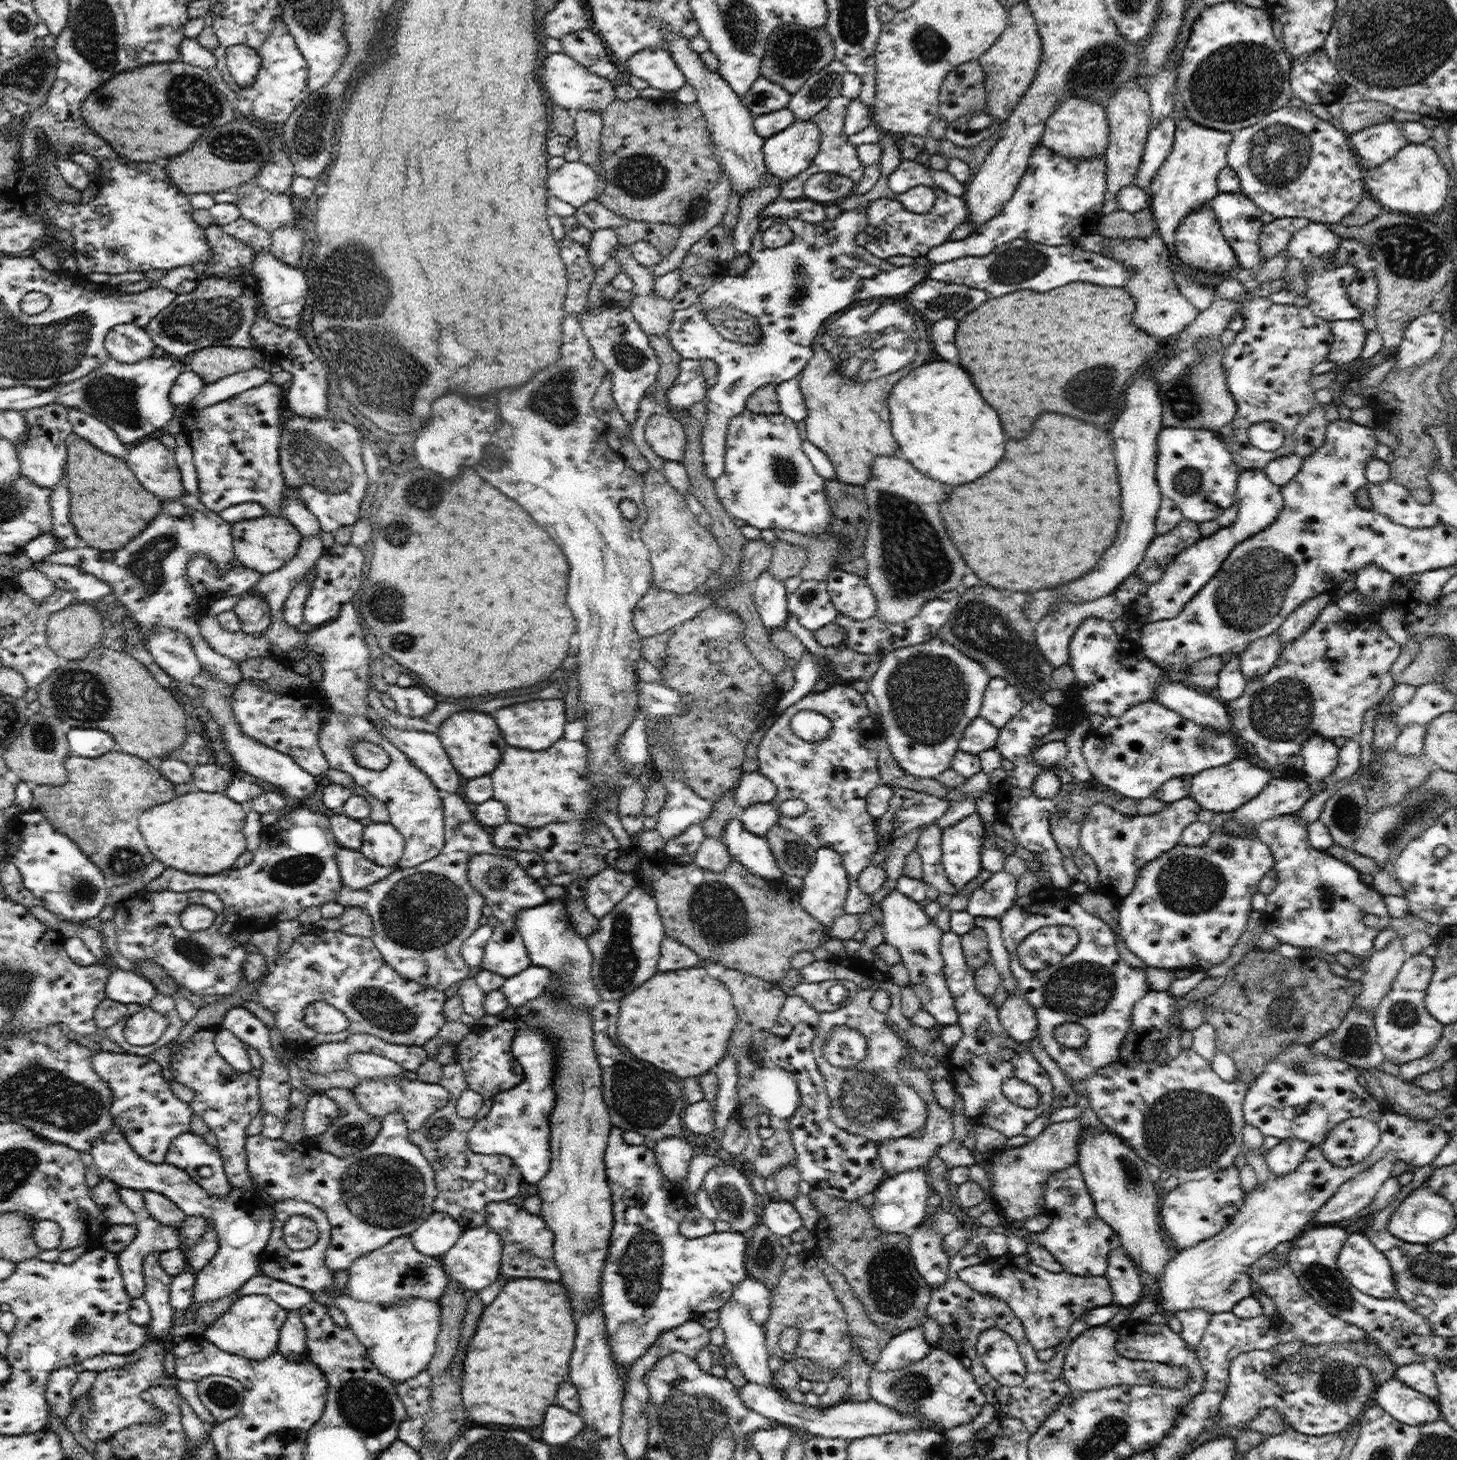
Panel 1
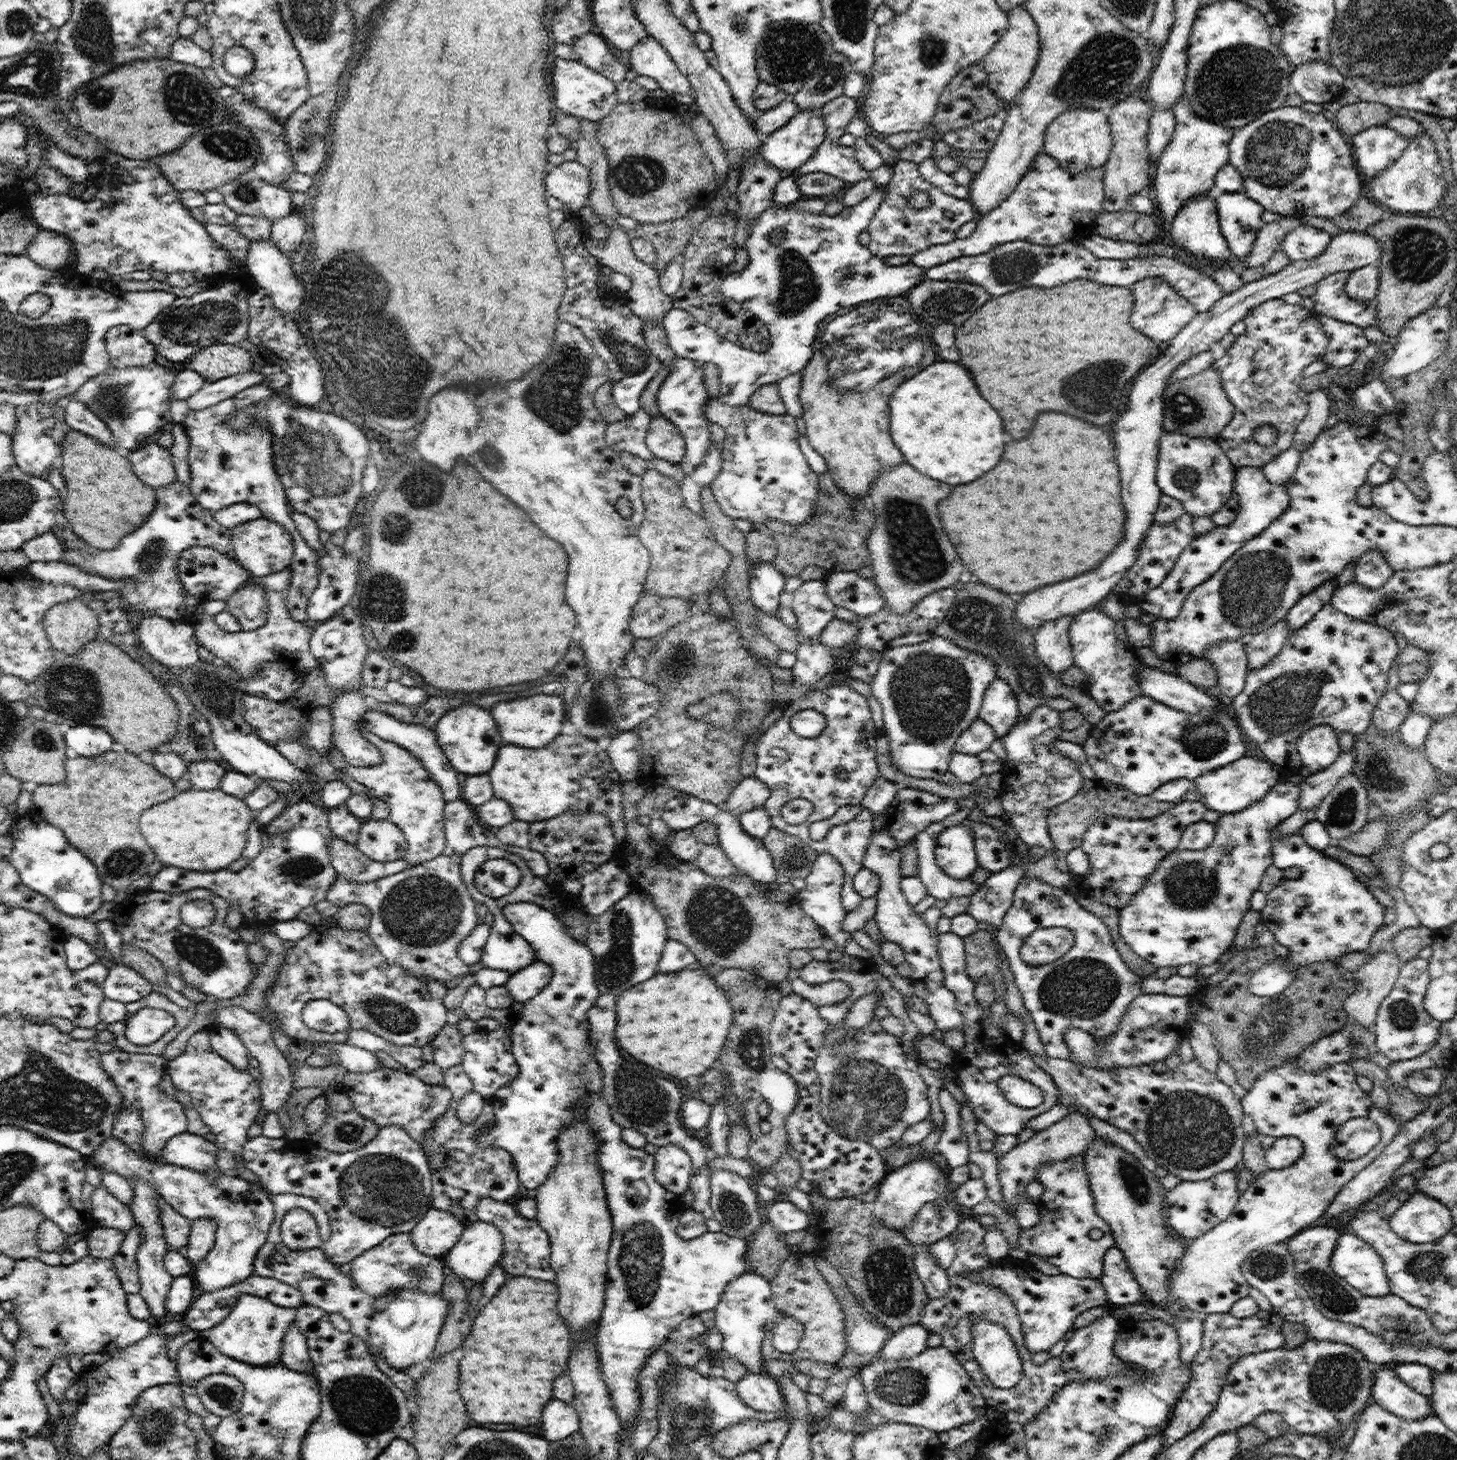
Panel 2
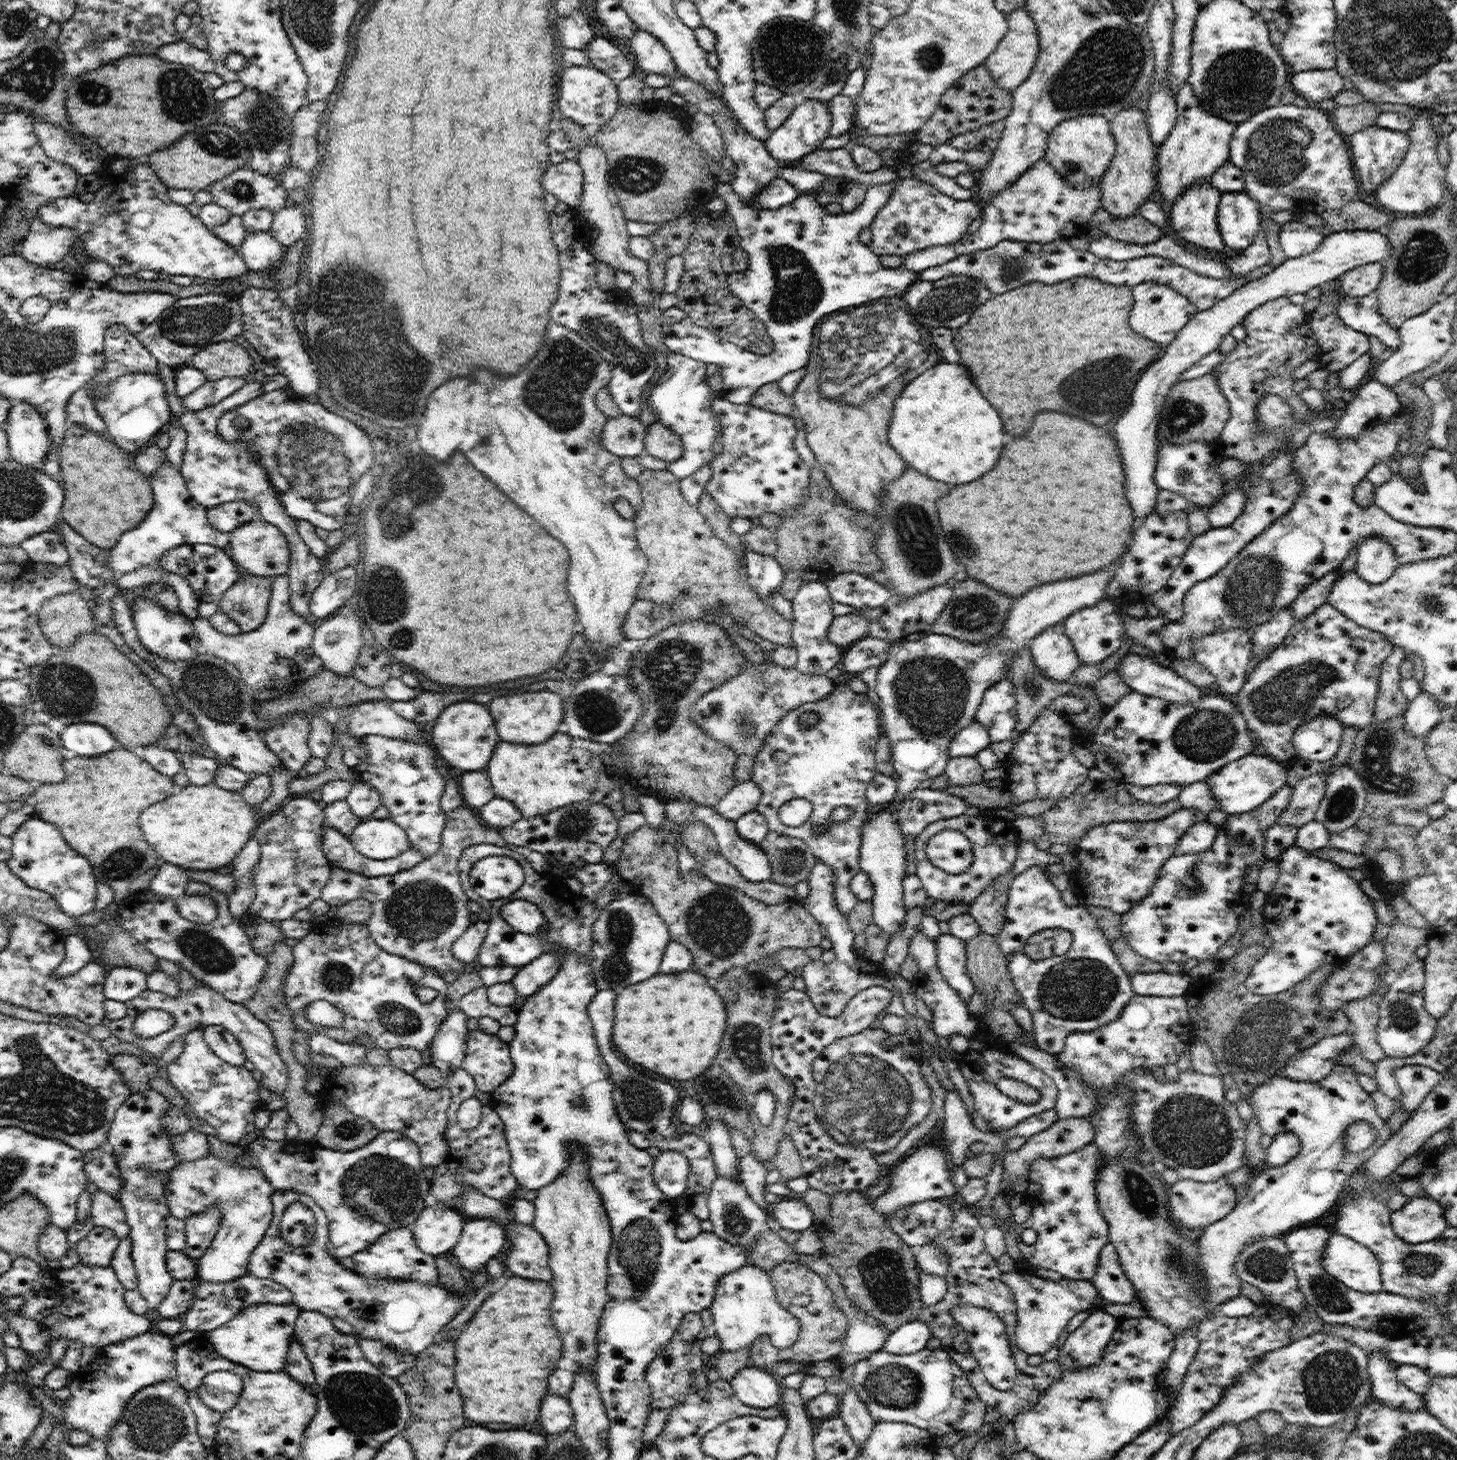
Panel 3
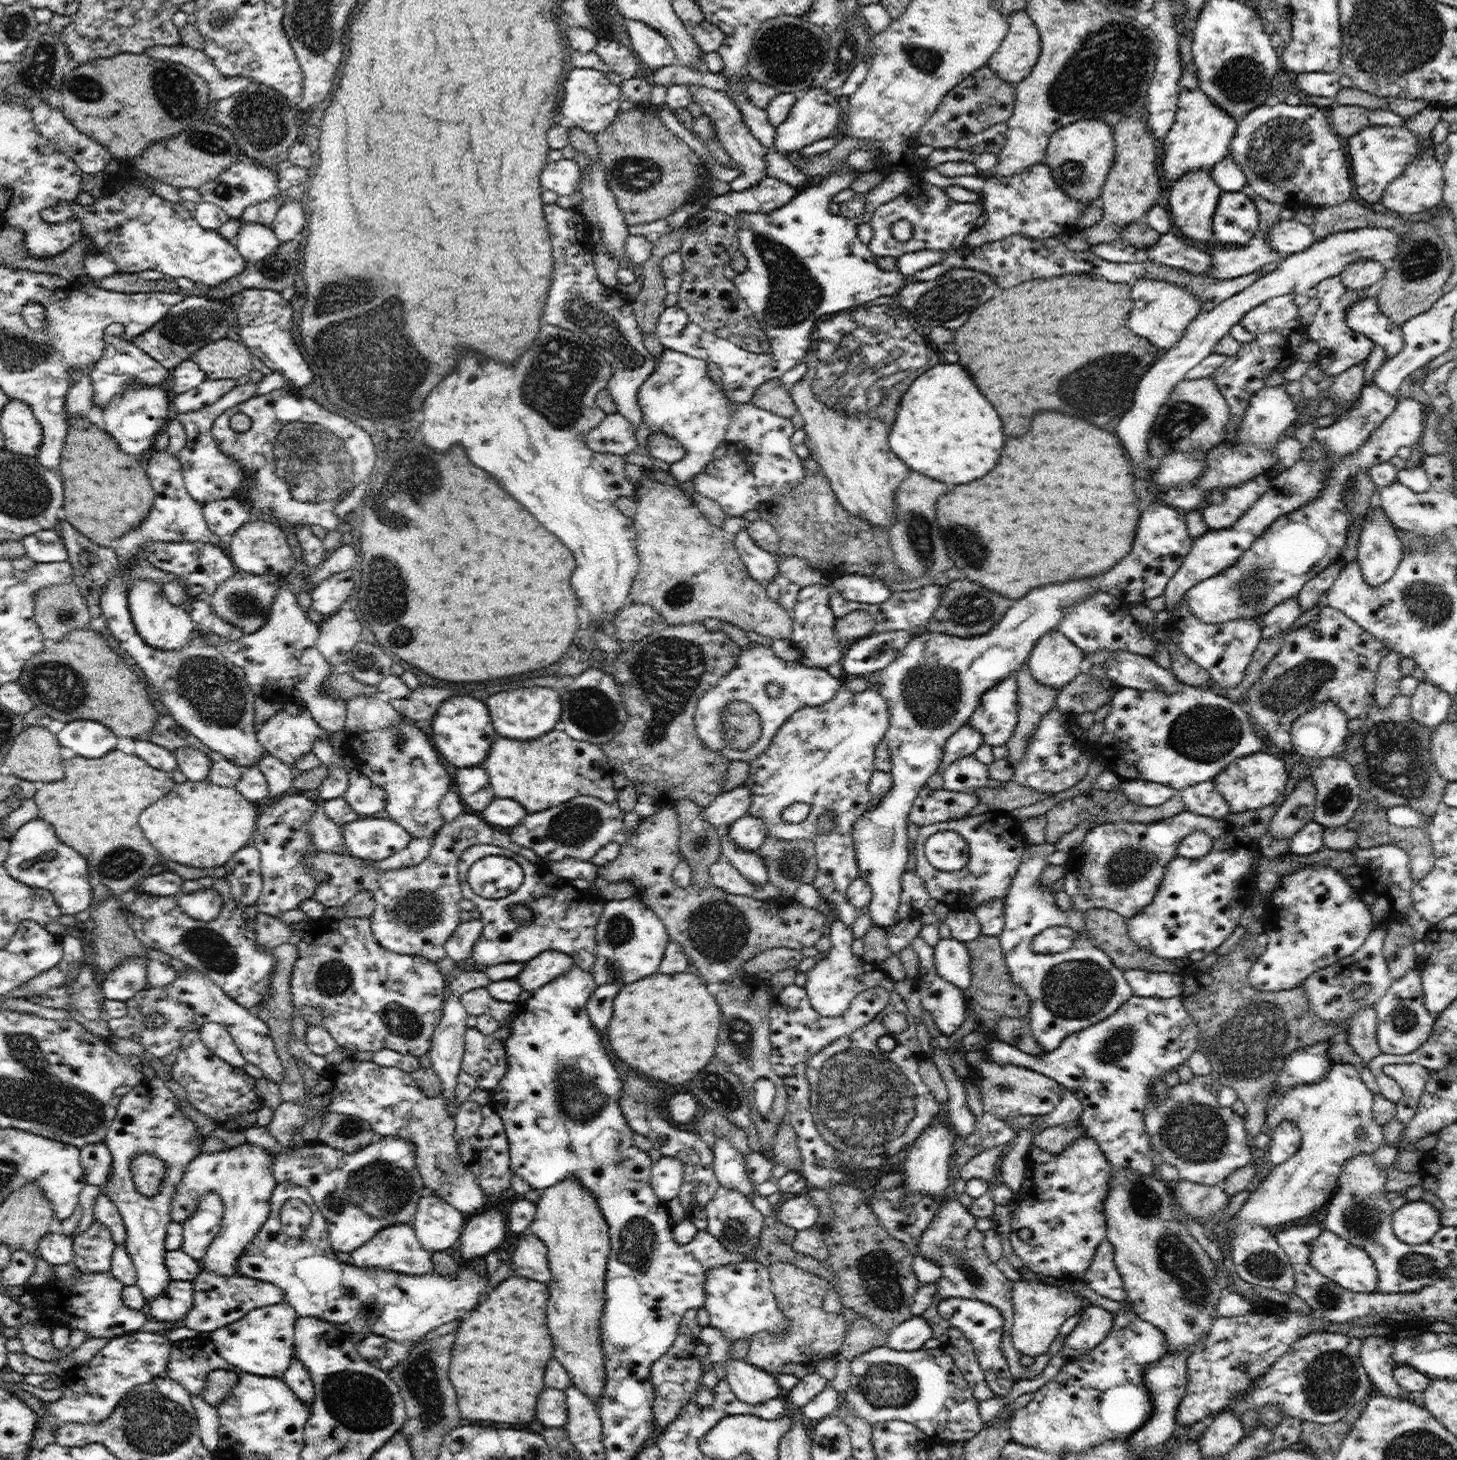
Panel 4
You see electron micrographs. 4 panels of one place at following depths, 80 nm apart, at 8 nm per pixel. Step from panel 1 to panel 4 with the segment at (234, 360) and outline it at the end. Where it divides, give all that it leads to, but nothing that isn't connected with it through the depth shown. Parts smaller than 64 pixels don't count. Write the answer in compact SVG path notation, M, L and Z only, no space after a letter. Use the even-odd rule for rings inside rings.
M226 336L216 342L203 346L190 359L200 367L200 370L205 372L206 378L214 380L238 379L241 376L249 375L250 370L254 368L254 364L250 359L250 352L244 346L244 343L228 339Z

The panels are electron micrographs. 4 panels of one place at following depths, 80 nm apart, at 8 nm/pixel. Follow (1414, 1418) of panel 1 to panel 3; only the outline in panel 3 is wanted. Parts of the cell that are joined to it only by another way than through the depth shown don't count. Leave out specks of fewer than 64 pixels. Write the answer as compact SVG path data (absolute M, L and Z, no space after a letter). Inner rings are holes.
M1374 1351L1368 1355L1367 1371L1371 1378L1372 1397L1386 1406L1393 1406L1405 1412L1416 1412L1425 1406L1423 1395L1419 1395L1397 1378L1398 1364L1390 1360L1384 1351Z

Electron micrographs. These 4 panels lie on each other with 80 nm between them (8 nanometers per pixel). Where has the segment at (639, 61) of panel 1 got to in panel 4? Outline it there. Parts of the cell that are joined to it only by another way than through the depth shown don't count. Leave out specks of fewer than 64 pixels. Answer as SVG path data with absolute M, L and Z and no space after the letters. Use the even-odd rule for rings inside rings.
M625 19L627 33L632 40L633 52L650 70L670 66L676 61L668 39L655 28L639 20ZM694 84L688 85L688 90L690 90L693 100L700 105L703 115L708 116L709 120L714 123L720 143L725 147L726 153L731 156L731 160L736 163L736 169L740 171L740 176L730 183L731 190L742 191L756 185L766 176L766 157L769 149L762 147L762 144L759 144L750 133L750 129L742 119L740 109L726 93Z

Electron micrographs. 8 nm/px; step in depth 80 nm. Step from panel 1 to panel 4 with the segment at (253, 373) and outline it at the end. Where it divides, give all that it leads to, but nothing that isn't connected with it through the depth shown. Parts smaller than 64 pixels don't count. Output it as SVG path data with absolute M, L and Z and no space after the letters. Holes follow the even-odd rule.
M205 379L200 386L183 392L182 394L172 394L173 414L184 414L193 410L214 404L222 398L228 391L233 390L238 384L238 379Z

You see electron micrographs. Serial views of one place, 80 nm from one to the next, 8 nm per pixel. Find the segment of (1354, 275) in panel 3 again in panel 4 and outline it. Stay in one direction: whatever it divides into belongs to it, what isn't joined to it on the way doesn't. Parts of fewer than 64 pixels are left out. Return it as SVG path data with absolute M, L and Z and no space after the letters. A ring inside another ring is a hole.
M1357 260L1349 264L1340 274L1348 290L1363 290L1383 280L1387 270L1376 260Z

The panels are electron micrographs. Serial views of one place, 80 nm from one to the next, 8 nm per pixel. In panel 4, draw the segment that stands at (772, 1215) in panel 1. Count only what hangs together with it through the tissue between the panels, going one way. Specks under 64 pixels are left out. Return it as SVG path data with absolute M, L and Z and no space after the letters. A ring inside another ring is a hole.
M800 1192L776 1209L777 1219L798 1230L804 1230L818 1223L820 1212L808 1193Z

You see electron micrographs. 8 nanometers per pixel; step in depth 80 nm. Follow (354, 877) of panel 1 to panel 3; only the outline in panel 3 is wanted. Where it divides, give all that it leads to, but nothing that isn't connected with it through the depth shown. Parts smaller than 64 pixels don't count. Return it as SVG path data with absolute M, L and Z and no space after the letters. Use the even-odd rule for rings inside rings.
M326 822L322 844L326 858L330 863L334 863L334 866L367 877L394 875L417 866L424 859L413 846L396 858L384 860L366 858L354 848L349 837L330 827Z

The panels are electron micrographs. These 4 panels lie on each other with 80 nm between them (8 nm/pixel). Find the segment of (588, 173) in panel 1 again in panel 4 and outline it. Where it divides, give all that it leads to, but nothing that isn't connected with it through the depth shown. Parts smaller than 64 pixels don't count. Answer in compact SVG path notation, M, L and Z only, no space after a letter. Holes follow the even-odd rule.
M573 159L549 160L540 174L540 184L543 190L553 190L558 196L570 196L580 187L582 173Z

